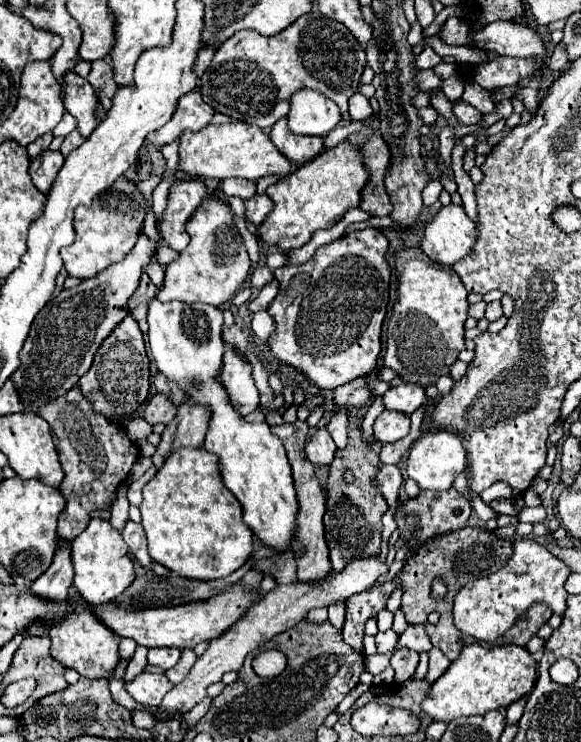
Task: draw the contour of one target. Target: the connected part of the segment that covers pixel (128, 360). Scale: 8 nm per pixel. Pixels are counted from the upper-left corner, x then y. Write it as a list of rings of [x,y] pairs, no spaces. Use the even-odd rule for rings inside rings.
[[[127,315],[125,321],[121,321],[113,333],[109,333],[105,345],[97,349],[97,357],[93,359],[91,369],[81,377],[79,387],[93,403],[95,411],[103,413],[105,417],[117,415],[123,421],[129,419],[149,397],[149,359],[145,353],[143,333],[131,315]]]

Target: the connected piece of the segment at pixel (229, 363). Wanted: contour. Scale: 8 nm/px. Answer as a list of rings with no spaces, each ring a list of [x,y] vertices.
[[[225,351],[221,367],[221,385],[229,393],[231,405],[247,415],[259,407],[259,393],[251,377],[251,365],[235,351]]]

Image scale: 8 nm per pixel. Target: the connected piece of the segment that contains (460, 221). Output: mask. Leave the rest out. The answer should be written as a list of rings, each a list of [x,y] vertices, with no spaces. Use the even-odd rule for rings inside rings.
[[[461,205],[443,207],[425,229],[421,251],[443,267],[453,267],[469,255],[477,241],[477,227]]]

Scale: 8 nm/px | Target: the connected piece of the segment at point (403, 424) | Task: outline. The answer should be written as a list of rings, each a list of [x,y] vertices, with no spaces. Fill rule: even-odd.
[[[383,411],[375,421],[373,433],[381,443],[395,443],[409,433],[409,425],[411,421],[407,415],[395,411]]]

